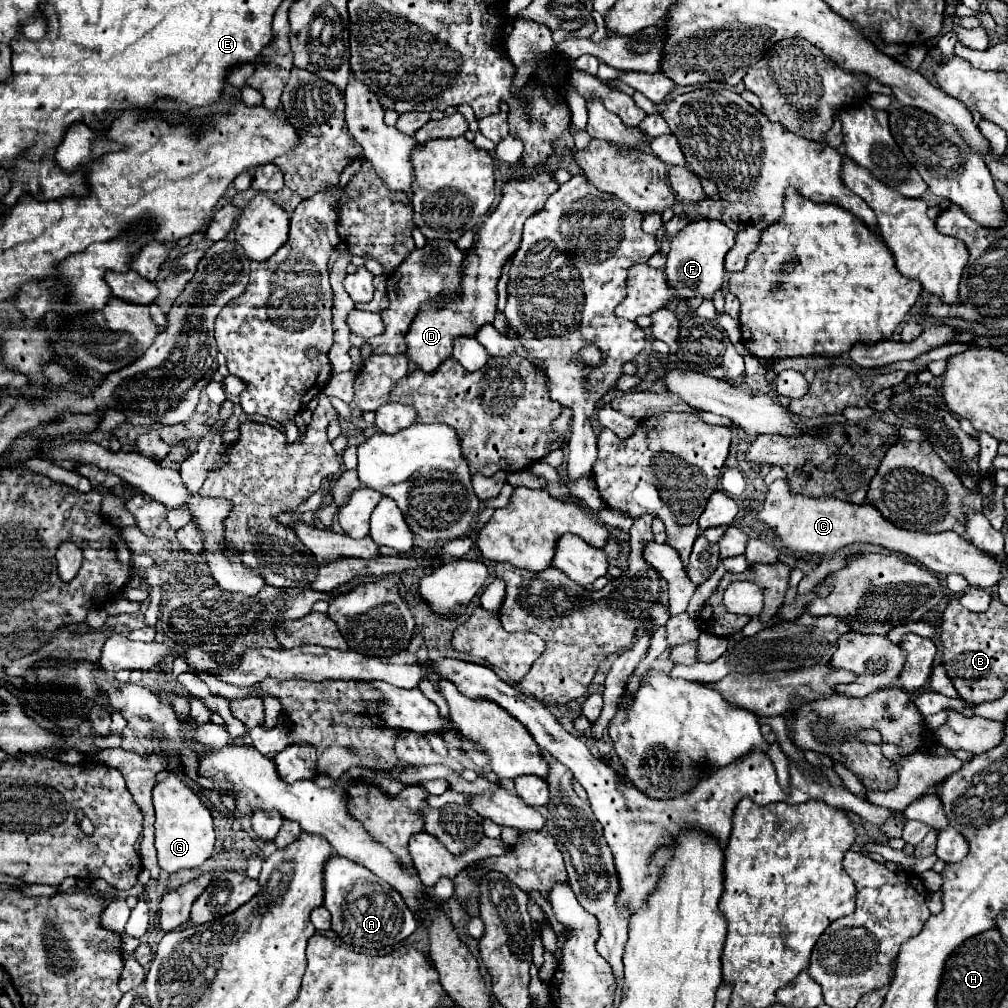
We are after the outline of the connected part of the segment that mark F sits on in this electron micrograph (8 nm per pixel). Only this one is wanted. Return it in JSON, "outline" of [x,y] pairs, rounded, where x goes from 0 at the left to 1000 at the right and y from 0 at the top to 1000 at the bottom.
{"outline":[[[710,217],[685,219],[665,239],[665,251],[661,259],[661,273],[665,285],[673,291],[673,297],[685,297],[690,293],[706,295],[718,281],[718,255],[728,245],[730,231]]]}

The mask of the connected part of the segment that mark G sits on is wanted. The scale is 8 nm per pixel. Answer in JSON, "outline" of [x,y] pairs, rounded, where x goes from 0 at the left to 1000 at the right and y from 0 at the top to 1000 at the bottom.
{"outline":[[[173,767],[163,771],[153,779],[151,797],[155,803],[155,846],[159,862],[175,866],[179,862],[198,860],[212,842],[212,820],[208,803],[198,795],[198,791]]]}

